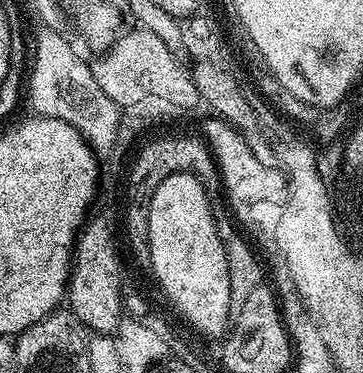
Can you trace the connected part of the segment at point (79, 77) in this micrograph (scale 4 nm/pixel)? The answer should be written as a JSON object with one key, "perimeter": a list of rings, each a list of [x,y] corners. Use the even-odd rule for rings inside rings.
{"perimeter":[[[40,26],[33,37],[32,67],[30,64],[25,83],[25,99],[29,101],[31,111],[36,116],[61,119],[70,126],[76,127],[91,148],[95,151],[109,151],[115,148],[117,140],[116,128],[120,122],[120,110],[117,105],[103,92],[94,79],[90,64],[77,55],[70,43],[59,33],[54,26]]]}

